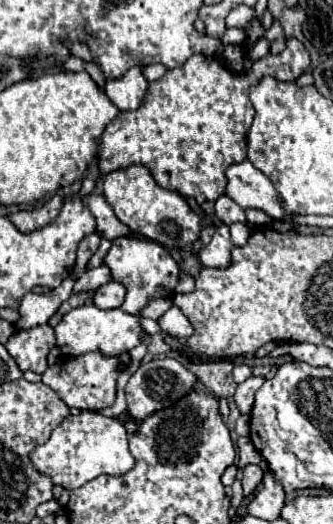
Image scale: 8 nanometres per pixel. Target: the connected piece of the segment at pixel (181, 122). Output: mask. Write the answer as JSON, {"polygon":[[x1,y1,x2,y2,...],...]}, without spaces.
{"polygon":[[286,38,286,48,280,54,268,54,254,60,250,70,236,74,220,56,208,58,206,54,194,54,186,64,168,70,160,80,150,82,146,96,138,110,120,112,104,130,100,142,100,172,108,174,130,164,146,166,158,186,178,192,184,198,194,198,198,204,216,202,226,194,226,168,246,160,246,136,254,120,254,106,250,102,250,86,258,84,264,76,272,76,280,82,296,82,298,76,310,68,310,52,296,38]]}

